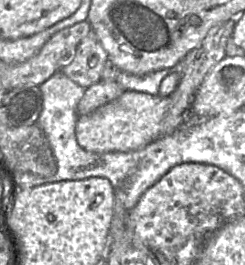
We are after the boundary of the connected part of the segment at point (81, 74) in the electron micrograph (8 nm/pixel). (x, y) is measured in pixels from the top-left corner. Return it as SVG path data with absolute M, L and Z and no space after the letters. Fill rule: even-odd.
M92 30L78 44L72 62L60 71L86 89L102 80L101 73L106 60L107 53Z

